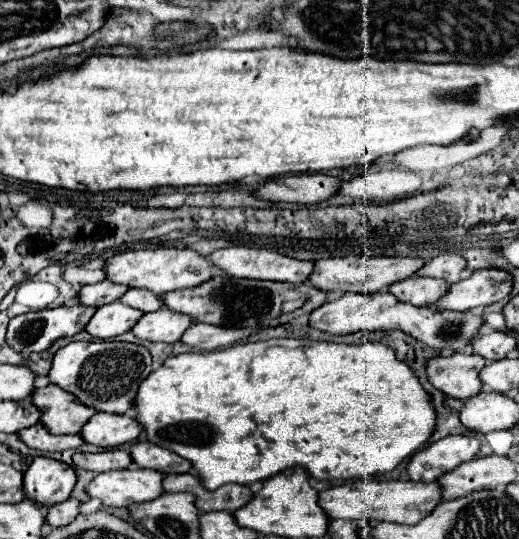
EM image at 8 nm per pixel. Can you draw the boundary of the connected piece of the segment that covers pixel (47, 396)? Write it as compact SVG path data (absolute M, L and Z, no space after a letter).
M54 384L34 388L32 404L42 412L40 424L50 434L78 434L84 422L94 414L92 408L84 408L72 394L56 388Z

